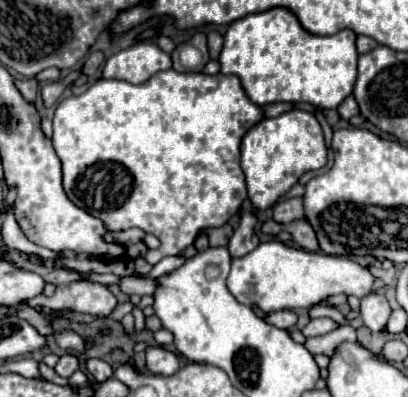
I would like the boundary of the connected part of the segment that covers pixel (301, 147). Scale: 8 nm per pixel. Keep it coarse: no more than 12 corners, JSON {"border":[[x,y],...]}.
{"border":[[315,114],[263,118],[241,142],[255,210],[327,166]]}

